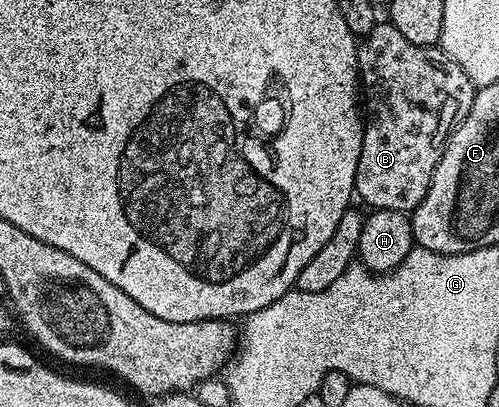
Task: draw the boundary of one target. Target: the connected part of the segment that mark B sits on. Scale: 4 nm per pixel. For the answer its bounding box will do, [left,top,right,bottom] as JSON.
[355,22,477,214]

